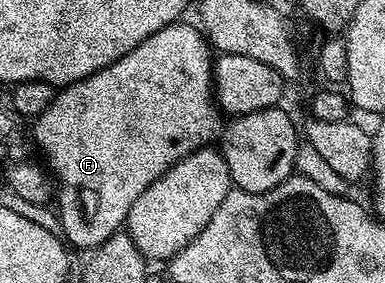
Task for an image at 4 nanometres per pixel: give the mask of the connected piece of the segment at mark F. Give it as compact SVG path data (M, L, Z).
M176 22L157 30L157 34L145 38L141 46L117 58L117 62L76 84L66 85L49 110L34 121L35 144L43 151L42 159L57 181L59 224L68 245L76 244L86 250L98 248L126 225L133 202L137 202L138 196L145 194L157 178L190 152L214 145L214 140L219 140L218 147L229 166L231 183L238 191L268 192L285 183L295 172L295 155L301 136L297 124L295 128L290 114L282 112L282 107L236 116L228 119L223 128L224 117L213 95L213 49L194 23L183 23Z

